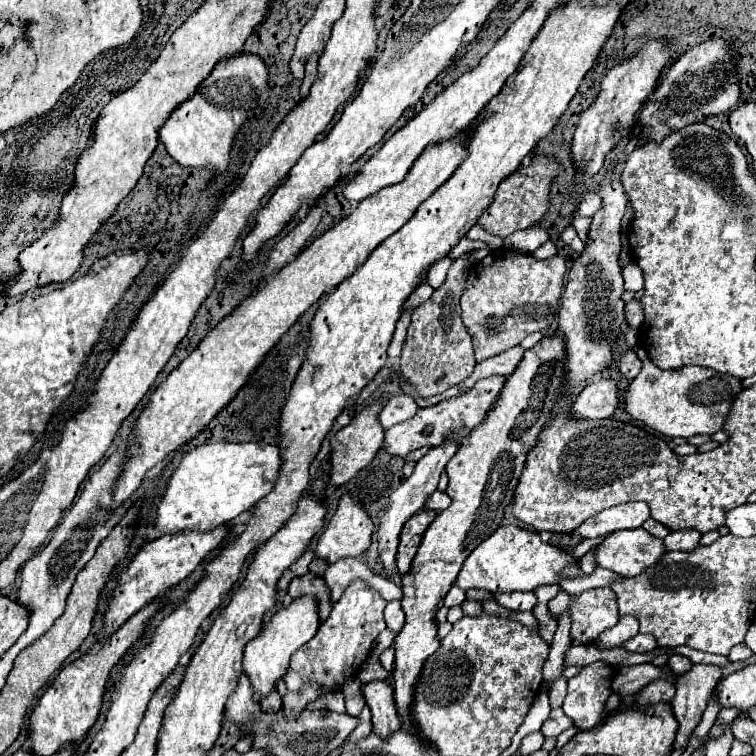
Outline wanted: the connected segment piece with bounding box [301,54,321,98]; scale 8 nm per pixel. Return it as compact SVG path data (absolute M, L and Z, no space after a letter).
M313 54L313 56L307 60L307 64L305 64L305 78L303 78L303 82L301 82L301 96L303 96L303 98L309 94L309 88L311 88L311 84L313 84L315 78L317 78L317 60L319 60L319 56L321 56L321 54Z

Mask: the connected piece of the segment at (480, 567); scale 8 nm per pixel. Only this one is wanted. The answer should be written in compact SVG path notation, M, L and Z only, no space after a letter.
M499 526L493 536L481 542L459 572L459 588L483 588L489 592L527 592L543 584L559 584L561 570L567 562L575 562L563 550L541 540L539 532L523 530L519 526Z

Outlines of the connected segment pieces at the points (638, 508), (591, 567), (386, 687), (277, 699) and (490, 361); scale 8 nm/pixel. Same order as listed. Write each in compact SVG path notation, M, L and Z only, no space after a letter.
M627 502L615 508L607 508L593 518L585 520L577 530L571 534L577 538L599 538L607 536L609 532L615 530L625 530L625 528L639 528L643 522L649 518L649 506L645 502Z
M595 547L591 548L579 561L580 569L585 574L591 574L597 567L595 563Z
M373 680L365 684L363 696L373 714L373 730L381 738L387 738L401 728L401 718L393 698L393 686L387 680Z
M275 689L268 697L260 703L261 709L267 713L277 712L282 708L282 699Z
M513 346L513 348L509 348L509 350L505 350L505 352L497 354L497 356L493 356L493 358L487 358L485 362L477 362L473 374L465 382L461 382L461 386L453 386L453 388L447 390L447 398L465 394L465 390L471 390L471 386L477 380L481 380L481 378L489 378L493 374L497 374L497 376L509 376L517 368L517 362L521 360L523 352L525 350L521 346Z

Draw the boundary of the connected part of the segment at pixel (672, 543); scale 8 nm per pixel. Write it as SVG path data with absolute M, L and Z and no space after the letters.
M677 530L677 532L671 532L663 542L667 550L691 552L699 546L699 538L701 538L701 532L697 530Z

